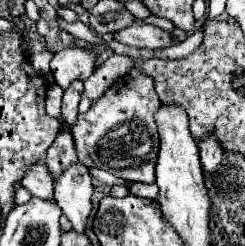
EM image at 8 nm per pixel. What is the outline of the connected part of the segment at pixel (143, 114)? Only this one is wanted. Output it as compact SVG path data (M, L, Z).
M133 67L125 77L115 81L101 99L95 101L95 105L87 113L79 113L75 125L71 127L73 141L79 153L79 161L87 167L99 167L115 177L127 179L127 181L141 181L141 183L155 183L155 165L159 155L159 131L155 123L155 113L161 107L161 101L155 91L155 81L141 69Z

